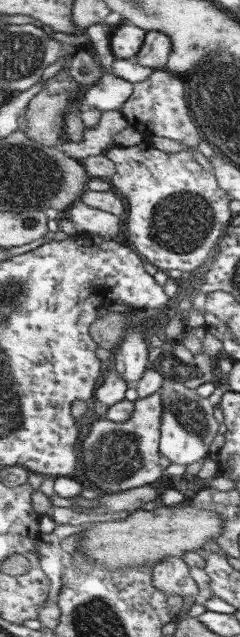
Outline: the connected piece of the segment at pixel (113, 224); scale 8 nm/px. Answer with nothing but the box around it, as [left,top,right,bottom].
[69,201,120,238]

